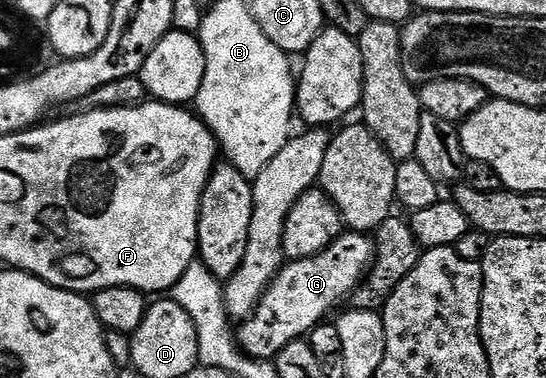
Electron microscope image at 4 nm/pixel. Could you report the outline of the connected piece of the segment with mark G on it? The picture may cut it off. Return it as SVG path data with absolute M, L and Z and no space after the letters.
M347 231L317 255L300 261L287 261L261 295L259 305L248 317L242 318L240 325L243 326L237 329L238 348L256 361L271 361L281 350L289 347L289 343L306 338L308 336L306 333L310 329L317 328L326 319L330 309L337 308L342 301L346 302L350 298L356 286L367 276L367 271L373 264L375 252L374 240L368 234Z

